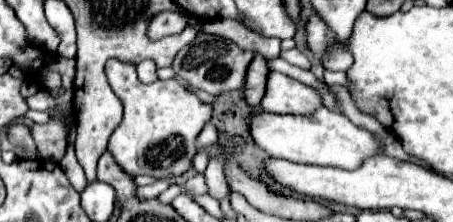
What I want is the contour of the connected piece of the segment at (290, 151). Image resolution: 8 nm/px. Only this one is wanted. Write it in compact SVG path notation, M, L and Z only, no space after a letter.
M328 108L314 110L306 118L294 114L270 114L270 112L252 112L248 116L248 128L252 142L270 154L272 158L284 158L290 162L318 164L318 166L338 166L354 170L362 164L364 158L376 156L378 142L376 138L358 126L354 126L344 114L330 112Z

